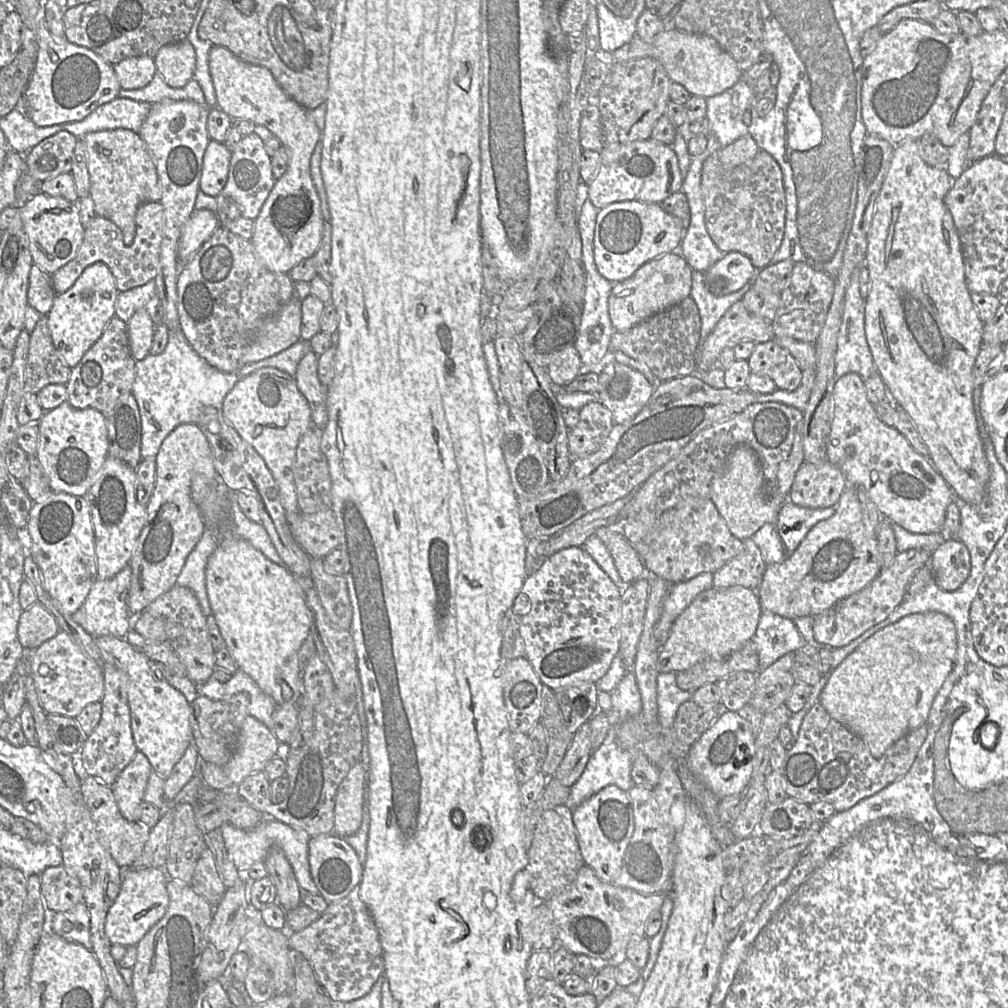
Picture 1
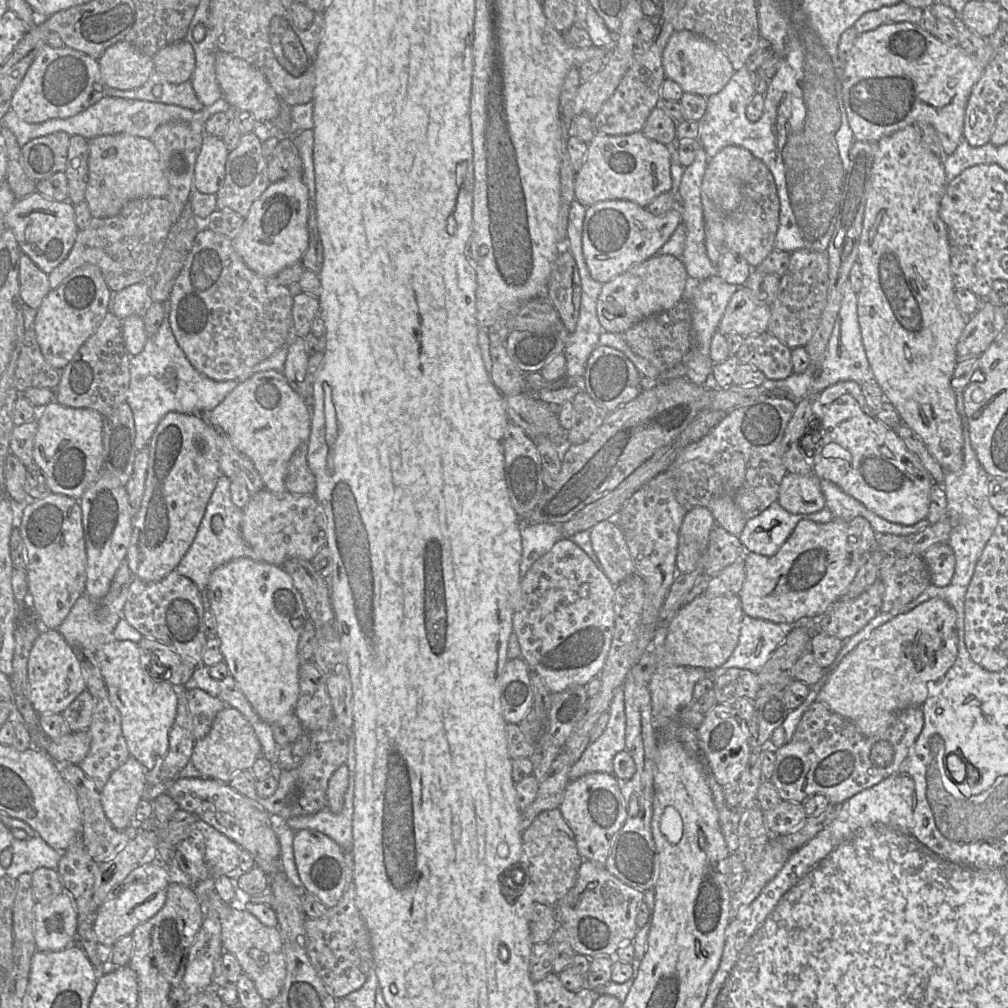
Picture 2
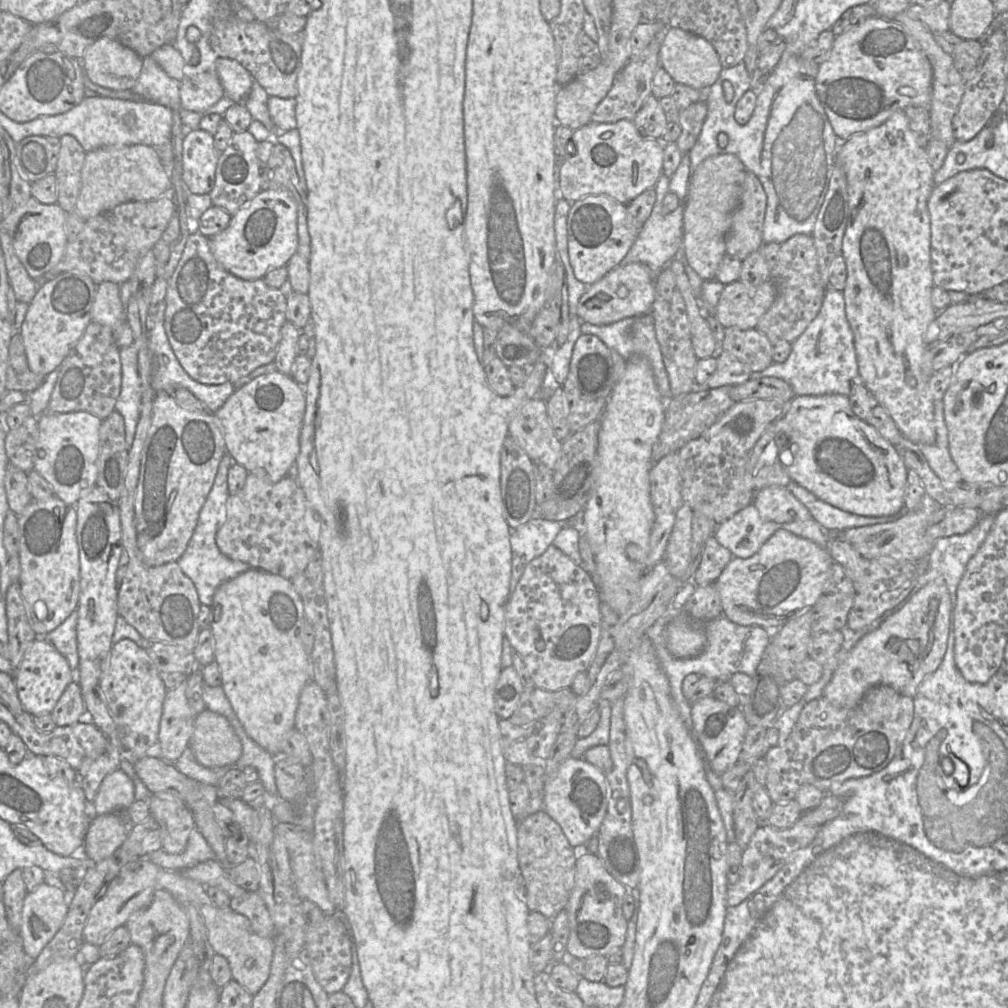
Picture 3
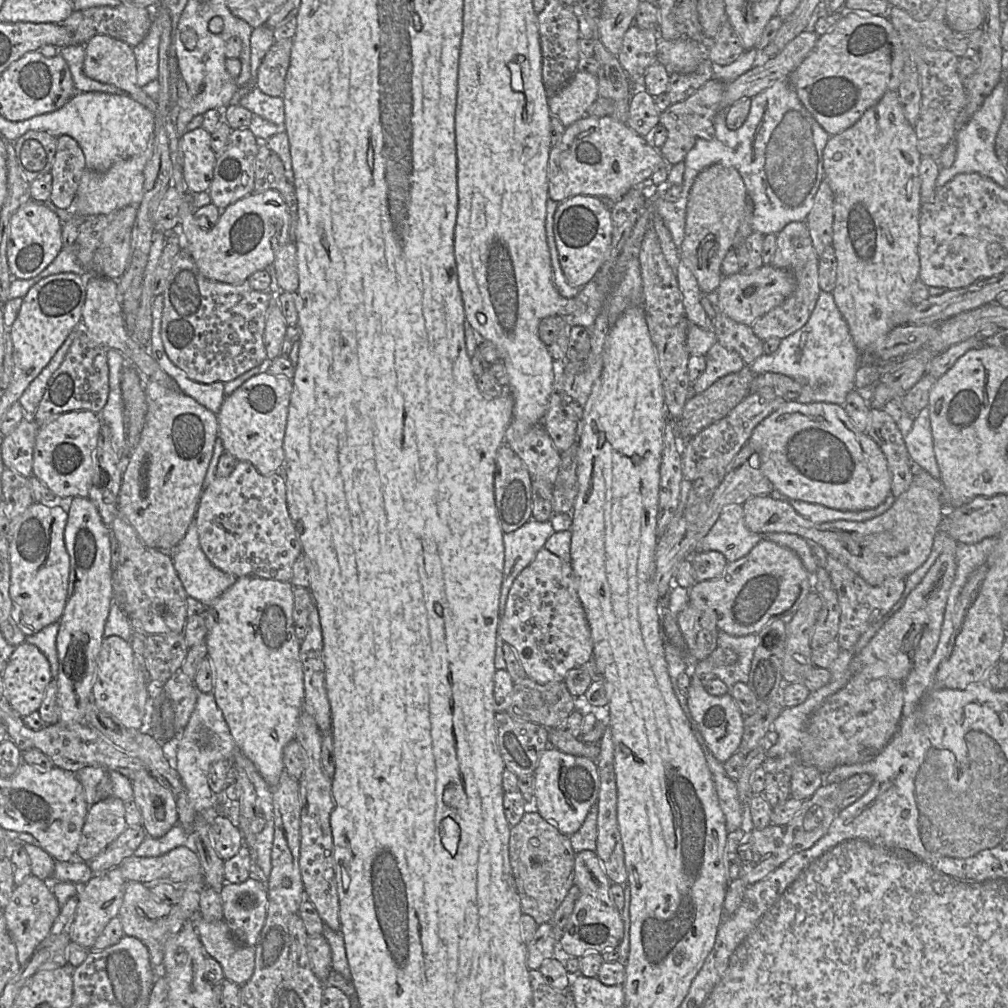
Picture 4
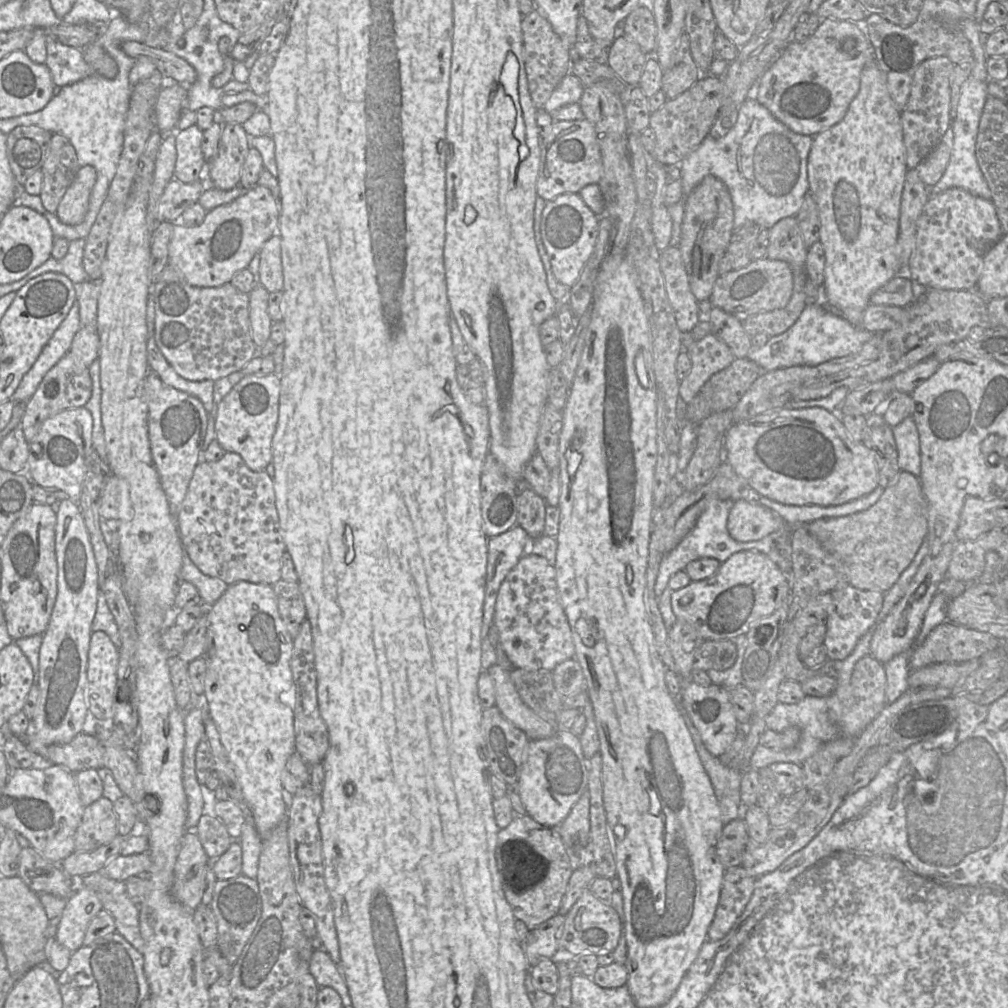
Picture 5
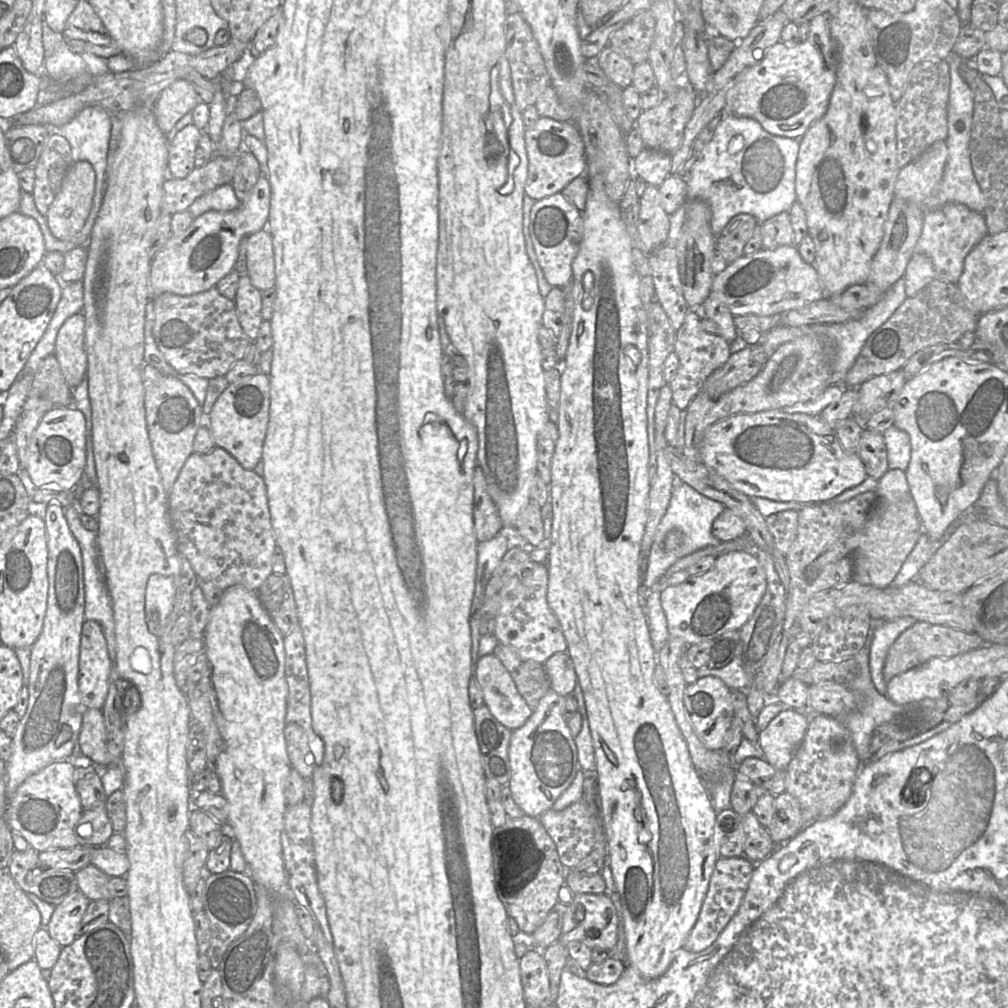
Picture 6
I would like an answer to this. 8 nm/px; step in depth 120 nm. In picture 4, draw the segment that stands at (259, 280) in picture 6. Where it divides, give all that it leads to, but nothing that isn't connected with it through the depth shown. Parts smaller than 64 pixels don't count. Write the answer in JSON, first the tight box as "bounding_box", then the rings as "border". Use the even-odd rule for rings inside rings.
{"bounding_box":[272,243,299,292],"border":[[[287,243],[276,253],[272,268],[281,292],[297,291],[299,276],[295,244]]]}

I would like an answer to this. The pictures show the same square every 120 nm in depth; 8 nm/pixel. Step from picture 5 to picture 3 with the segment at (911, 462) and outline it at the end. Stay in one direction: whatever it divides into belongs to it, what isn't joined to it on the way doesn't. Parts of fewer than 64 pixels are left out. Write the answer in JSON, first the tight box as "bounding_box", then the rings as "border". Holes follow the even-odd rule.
{"bounding_box":[917,400,963,485],"border":[[[942,400],[934,401],[934,407],[936,441],[933,444],[917,444],[917,446],[942,482],[947,485],[959,484],[963,479],[949,453],[948,430],[944,421]]]}

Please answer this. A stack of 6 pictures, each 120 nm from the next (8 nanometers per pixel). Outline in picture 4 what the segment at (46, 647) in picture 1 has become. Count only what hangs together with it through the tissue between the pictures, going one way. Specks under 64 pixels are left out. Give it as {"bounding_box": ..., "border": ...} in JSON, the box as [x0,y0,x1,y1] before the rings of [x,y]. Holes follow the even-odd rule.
{"bounding_box":[2,642,54,717],"border":[[[26,642],[15,647],[2,672],[2,678],[6,699],[22,717],[38,711],[48,686],[54,681],[46,656],[37,646]]]}

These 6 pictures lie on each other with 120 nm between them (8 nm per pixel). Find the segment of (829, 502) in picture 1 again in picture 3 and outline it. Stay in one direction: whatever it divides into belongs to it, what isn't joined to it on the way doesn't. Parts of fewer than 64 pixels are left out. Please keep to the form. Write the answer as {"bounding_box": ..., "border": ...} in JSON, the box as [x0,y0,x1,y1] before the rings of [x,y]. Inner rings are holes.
{"bounding_box":[752,486,813,524],"border":[[[769,486],[758,490],[752,504],[766,521],[782,524],[813,519],[809,510],[784,487]]]}

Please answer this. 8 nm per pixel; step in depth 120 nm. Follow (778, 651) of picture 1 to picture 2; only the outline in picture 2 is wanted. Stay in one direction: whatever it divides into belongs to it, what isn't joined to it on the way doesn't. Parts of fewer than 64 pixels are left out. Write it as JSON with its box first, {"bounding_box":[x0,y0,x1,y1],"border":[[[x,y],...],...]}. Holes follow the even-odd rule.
{"bounding_box":[720,615,788,672],"border":[[[744,615],[737,646],[720,669],[740,668],[759,672],[785,640],[788,627]]]}

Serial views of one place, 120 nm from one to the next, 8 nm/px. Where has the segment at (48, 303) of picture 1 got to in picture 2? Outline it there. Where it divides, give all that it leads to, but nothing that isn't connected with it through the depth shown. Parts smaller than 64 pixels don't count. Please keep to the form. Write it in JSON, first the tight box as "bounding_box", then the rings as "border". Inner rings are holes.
{"bounding_box":[19,253,51,309],"border":[[[24,253],[19,258],[19,289],[21,300],[33,309],[41,306],[51,290],[48,274]]]}

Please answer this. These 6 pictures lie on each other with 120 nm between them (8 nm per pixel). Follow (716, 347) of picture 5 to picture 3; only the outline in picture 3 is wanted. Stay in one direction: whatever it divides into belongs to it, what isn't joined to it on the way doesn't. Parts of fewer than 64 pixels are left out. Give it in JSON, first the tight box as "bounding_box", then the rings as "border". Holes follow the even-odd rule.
{"bounding_box":[699,349,752,389],"border":[[[720,349],[715,357],[716,369],[708,381],[699,387],[707,389],[721,386],[737,386],[752,377],[752,371],[747,364],[738,360],[727,351]]]}

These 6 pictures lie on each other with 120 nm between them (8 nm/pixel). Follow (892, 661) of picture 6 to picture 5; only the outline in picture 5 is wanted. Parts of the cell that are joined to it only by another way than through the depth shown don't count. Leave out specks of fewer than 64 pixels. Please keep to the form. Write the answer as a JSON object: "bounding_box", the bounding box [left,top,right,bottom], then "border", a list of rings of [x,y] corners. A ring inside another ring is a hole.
{"bounding_box":[909,621,999,670],"border":[[[945,621],[936,626],[924,639],[918,640],[910,651],[909,667],[916,670],[935,663],[962,663],[979,659],[998,647],[999,639],[989,633]]]}

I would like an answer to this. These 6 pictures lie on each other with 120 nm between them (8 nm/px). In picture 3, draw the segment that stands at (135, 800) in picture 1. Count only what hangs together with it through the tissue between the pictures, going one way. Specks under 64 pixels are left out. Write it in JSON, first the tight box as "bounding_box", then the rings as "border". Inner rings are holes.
{"bounding_box":[90,769,135,816],"border":[[[121,769],[108,774],[90,803],[92,816],[128,809],[135,801],[133,781]]]}

